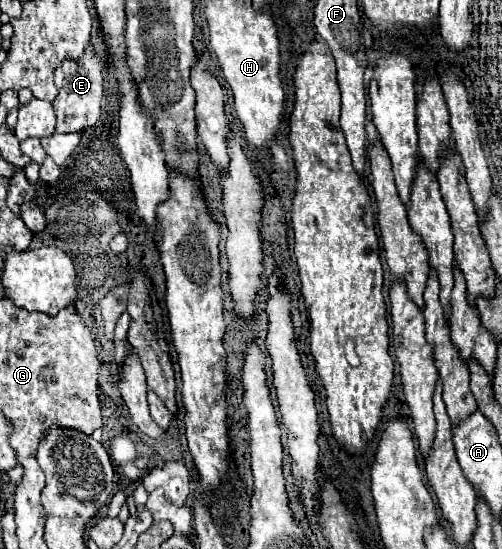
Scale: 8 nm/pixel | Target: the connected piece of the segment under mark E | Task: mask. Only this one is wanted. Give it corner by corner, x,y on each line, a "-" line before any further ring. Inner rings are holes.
88,48
78,62
64,62
56,68
54,80
58,86
58,96
52,102
56,112
56,132
80,132
84,128
90,128
96,124
100,116
100,100
104,92
102,84
102,64
100,58
94,54
92,48

